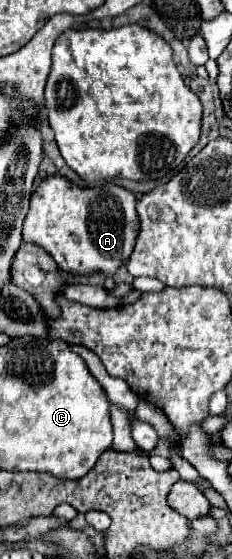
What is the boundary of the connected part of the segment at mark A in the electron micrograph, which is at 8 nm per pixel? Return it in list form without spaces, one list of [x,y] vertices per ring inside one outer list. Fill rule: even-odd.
[[[61,175],[47,177],[31,197],[31,209],[23,223],[23,241],[31,241],[47,249],[47,253],[55,259],[61,271],[71,275],[91,275],[105,273],[113,275],[125,261],[131,257],[135,249],[135,237],[139,235],[139,215],[137,215],[137,199],[131,191],[115,185],[115,183],[97,183],[95,187],[77,187]]]

